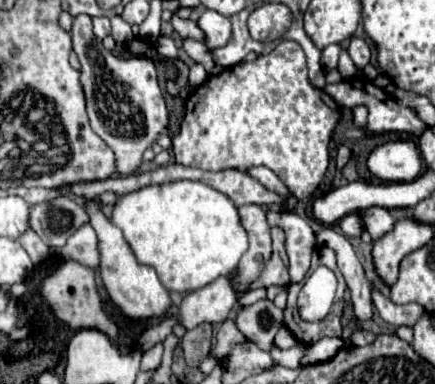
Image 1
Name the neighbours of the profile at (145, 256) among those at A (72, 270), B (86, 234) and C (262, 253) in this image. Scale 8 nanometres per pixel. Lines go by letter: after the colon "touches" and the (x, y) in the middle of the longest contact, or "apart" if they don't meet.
A: apart
B: apart
C: touches (246, 237)

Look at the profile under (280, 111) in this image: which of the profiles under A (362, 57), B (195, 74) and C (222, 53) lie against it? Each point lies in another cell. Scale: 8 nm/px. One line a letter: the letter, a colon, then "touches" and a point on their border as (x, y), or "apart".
A: apart
B: touches (201, 85)
C: touches (268, 52)

